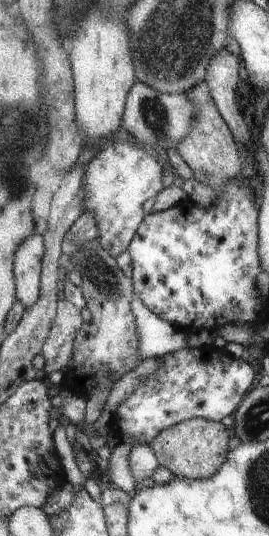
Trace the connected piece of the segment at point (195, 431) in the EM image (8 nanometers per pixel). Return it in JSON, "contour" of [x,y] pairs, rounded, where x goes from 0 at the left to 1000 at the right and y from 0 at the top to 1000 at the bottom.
{"contour":[[[710,780],[606,802],[554,832],[576,843],[591,869],[628,873],[651,884],[651,892],[770,896],[799,888],[799,881],[814,881],[814,873],[844,862],[836,854],[844,825],[851,825],[851,802],[822,787]]]}

